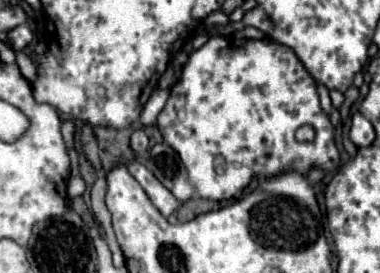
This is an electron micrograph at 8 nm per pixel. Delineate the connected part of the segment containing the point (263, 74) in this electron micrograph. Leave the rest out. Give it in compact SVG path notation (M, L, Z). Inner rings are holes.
M214 36L214 38L210 38L202 48L194 50L194 52L190 54L188 62L184 64L182 76L180 76L180 80L174 84L174 88L172 88L172 92L170 92L170 98L168 98L166 106L164 106L164 110L162 110L160 116L158 116L158 130L160 130L162 138L164 138L164 142L166 142L168 146L172 146L172 148L176 150L179 158L182 158L182 162L184 162L184 166L186 166L186 170L188 170L188 178L190 178L190 182L194 184L196 192L198 192L202 198L208 198L208 200L234 200L234 198L240 198L242 190L244 190L244 188L252 182L252 178L256 178L256 176L272 178L272 176L282 174L282 170L292 170L292 168L296 168L298 172L302 172L302 174L306 176L306 172L312 170L312 168L336 170L336 168L340 166L340 154L338 154L338 148L336 148L336 144L334 144L334 130L332 130L332 124L330 124L328 116L326 116L326 114L322 112L322 108L320 108L318 86L316 86L314 78L306 72L306 68L302 66L302 62L296 58L296 54L294 54L288 46L282 46L282 44L278 44L278 42L274 42L274 40L268 40L268 38L264 38L264 40L246 38L246 40L242 40L242 42L236 44L236 42L228 40L226 36ZM304 124L312 124L312 126L316 128L316 138L314 138L314 142L298 142L298 140L296 140L294 134L296 134L296 130L298 130L300 126L304 126ZM216 156L222 156L222 158L224 158L224 170L222 170L222 172L218 172L216 166L214 166Z

